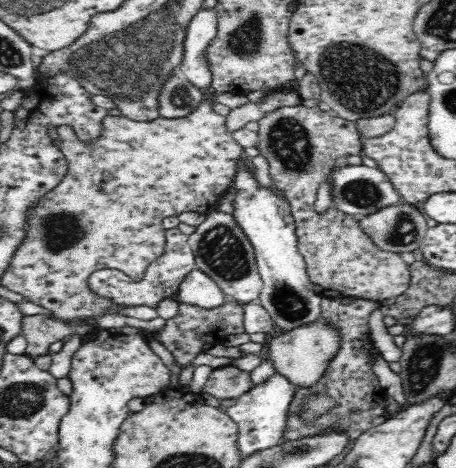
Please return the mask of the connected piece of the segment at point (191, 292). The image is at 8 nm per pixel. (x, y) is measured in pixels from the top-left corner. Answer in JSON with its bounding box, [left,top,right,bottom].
[177,268,228,308]

